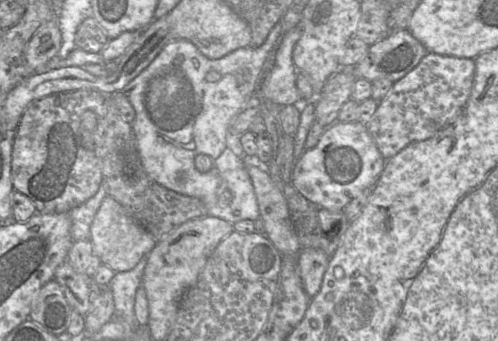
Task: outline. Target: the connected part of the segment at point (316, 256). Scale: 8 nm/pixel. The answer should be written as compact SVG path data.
M301 248L297 254L297 264L303 287L309 297L320 290L330 257L320 249Z

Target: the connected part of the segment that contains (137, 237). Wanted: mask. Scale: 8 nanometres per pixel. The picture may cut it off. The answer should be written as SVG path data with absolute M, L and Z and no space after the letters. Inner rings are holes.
M107 195L98 209L90 227L90 241L103 265L115 273L133 269L156 245L155 238L113 197Z

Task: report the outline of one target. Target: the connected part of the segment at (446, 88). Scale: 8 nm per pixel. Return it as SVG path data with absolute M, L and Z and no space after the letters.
M427 53L378 103L367 130L385 160L417 141L426 140L451 123L470 96L475 75L474 59Z

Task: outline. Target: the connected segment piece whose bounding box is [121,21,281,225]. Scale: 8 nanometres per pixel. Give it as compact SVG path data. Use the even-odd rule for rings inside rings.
M279 21L260 47L239 48L219 59L209 59L189 40L175 40L165 45L154 60L121 91L135 110L135 119L131 125L140 161L147 175L166 189L200 199L206 207L208 216L221 218L232 225L241 220L255 221L260 217L260 212L243 155L235 147L227 147L227 132L232 120L240 111L251 104L257 104L256 91L261 71L280 34ZM211 70L220 73L221 79L218 82L206 80L206 74ZM241 70L249 70L250 79L239 85L236 74ZM198 154L208 155L214 160L213 167L208 172L201 173L196 169L194 159ZM224 188L231 192L232 200L227 207L220 208L217 206L217 199Z

